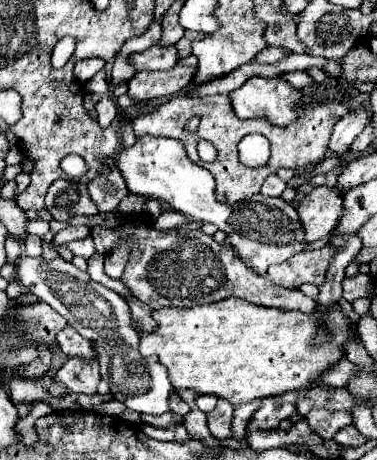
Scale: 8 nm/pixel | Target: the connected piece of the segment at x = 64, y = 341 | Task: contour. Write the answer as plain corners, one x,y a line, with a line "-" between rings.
67,325
65,329
61,329
57,333
57,345
59,349
69,355
69,357
83,357
83,359
93,359
95,351
91,349
91,341
81,337
71,325

